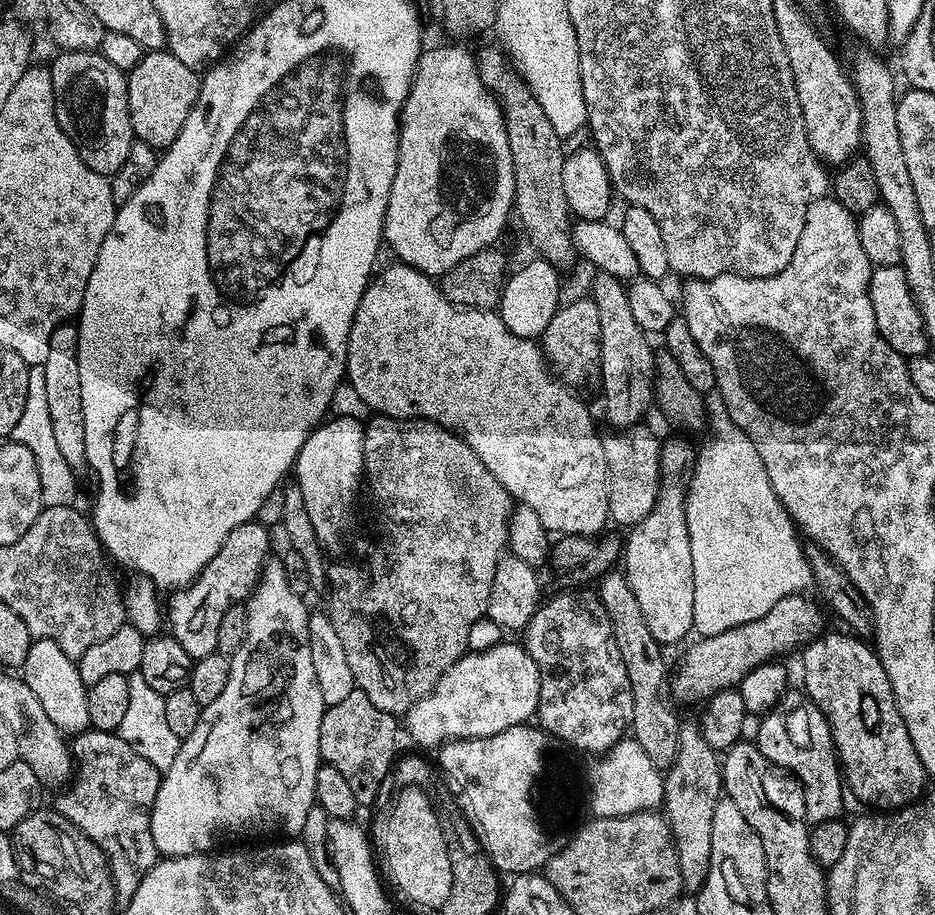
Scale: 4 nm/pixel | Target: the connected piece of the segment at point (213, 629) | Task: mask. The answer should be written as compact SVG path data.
M256 520L230 530L218 554L210 558L195 580L185 588L175 589L171 593L172 601L166 604L166 624L172 627L169 628L170 635L182 645L186 654L190 654L192 661L206 658L206 654L216 651L218 622L222 622L222 614L226 614L226 610L230 610L233 604L244 604L256 589L260 571L270 556L268 534L269 529Z

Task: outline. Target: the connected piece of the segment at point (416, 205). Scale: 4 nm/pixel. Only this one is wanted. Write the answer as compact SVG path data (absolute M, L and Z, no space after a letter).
M432 48L421 51L420 60L416 64L416 73L408 91L406 102L400 111L400 141L398 142L398 166L394 174L394 186L390 186L390 198L384 215L384 240L396 251L395 259L402 264L409 264L419 272L433 278L444 276L451 268L458 266L462 258L470 258L470 254L478 254L478 250L491 248L496 239L504 232L508 224L508 215L514 212L516 199L516 183L514 182L514 162L510 158L510 142L506 134L506 122L500 104L492 97L487 86L478 74L476 57L464 48Z

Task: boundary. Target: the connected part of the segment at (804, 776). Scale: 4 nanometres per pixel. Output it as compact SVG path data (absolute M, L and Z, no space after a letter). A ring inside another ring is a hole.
M789 690L772 711L763 713L761 720L764 721L756 732L754 743L770 762L799 780L804 791L804 818L809 825L841 819L846 784L842 779L832 731L824 715L816 709L816 703L803 691Z

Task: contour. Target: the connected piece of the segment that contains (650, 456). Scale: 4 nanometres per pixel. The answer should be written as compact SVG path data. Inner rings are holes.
M644 427L612 430L609 431L609 436L603 437L608 463L608 515L613 525L631 526L642 522L642 518L646 518L650 510L654 510L654 502L658 498L662 440Z

